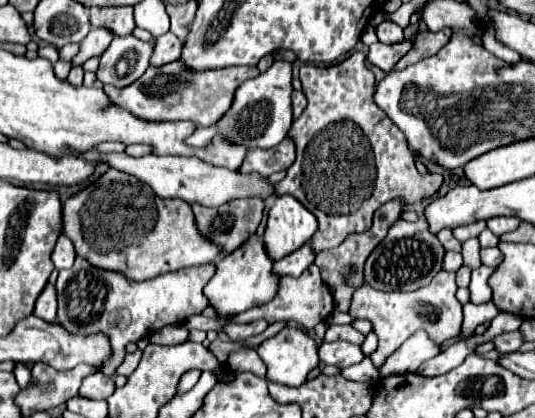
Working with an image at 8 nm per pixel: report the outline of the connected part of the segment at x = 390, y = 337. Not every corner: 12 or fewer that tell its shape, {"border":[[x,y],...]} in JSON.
{"border":[[454,273],[414,291],[356,287],[350,315],[378,335],[380,367],[410,335],[460,333]]}

